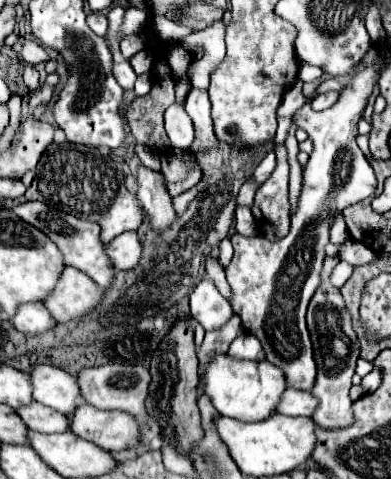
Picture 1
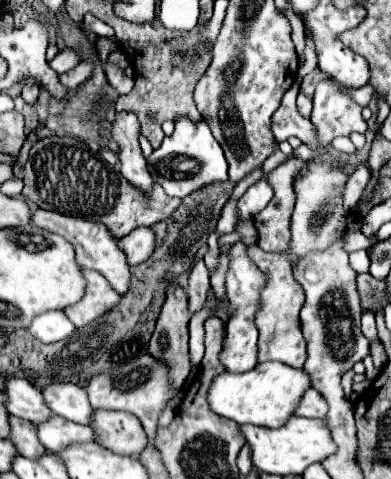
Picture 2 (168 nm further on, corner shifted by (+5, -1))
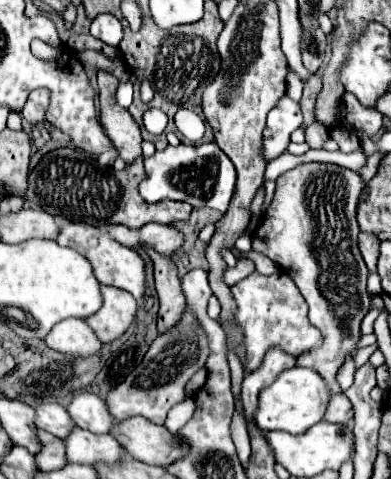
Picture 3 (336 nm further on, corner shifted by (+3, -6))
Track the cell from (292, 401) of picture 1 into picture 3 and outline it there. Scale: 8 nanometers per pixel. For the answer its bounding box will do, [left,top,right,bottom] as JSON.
[324,393,354,425]

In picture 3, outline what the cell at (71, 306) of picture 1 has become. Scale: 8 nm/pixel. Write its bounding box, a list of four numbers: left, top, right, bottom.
[86,285,138,343]

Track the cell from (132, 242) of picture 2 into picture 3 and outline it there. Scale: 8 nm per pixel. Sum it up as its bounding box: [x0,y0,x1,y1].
[140,223,184,255]

